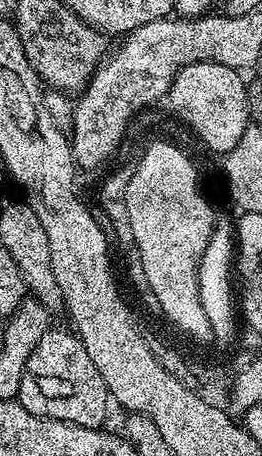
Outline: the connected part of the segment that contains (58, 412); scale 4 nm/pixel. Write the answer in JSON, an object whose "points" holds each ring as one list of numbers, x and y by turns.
{"points":[[51,330,36,342,36,350,32,350,32,358,28,358,28,366,24,366,24,378,20,378,20,390,17,401,37,416,52,418,60,422,70,422,76,426,85,428,102,428,106,420,106,400,108,404,108,393,104,378,100,378,100,370,88,358,88,350,84,350,82,341,78,339,73,331,57,332]]}

